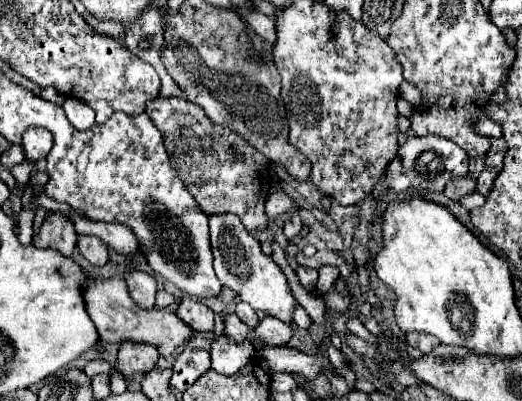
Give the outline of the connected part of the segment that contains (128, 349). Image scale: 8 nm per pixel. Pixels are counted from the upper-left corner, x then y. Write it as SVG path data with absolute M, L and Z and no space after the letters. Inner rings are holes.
M122 342L118 350L118 370L124 376L130 376L134 372L146 372L156 366L158 350L152 344L142 342Z

